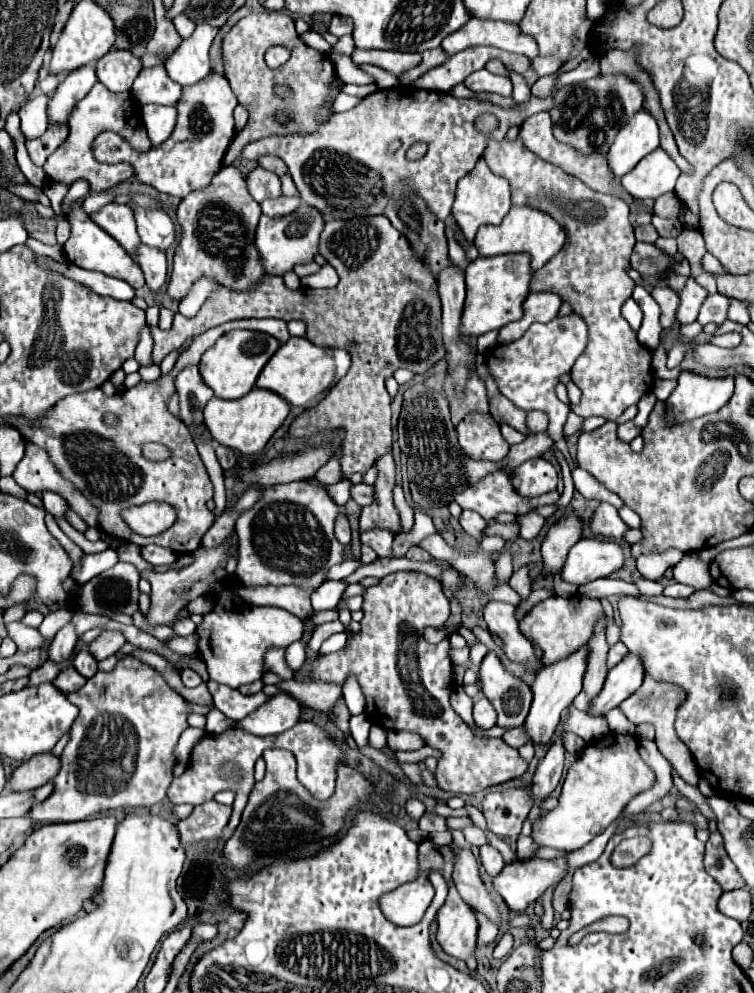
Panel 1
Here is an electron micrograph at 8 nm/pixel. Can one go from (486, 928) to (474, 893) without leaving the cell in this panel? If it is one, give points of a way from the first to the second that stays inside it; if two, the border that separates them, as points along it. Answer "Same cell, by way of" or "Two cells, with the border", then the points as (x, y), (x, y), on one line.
Two cells, with the border (471, 907), (477, 908), (480, 912), (483, 912), (486, 916), (488, 916), (488, 918), (491, 918), (495, 923), (498, 924)

